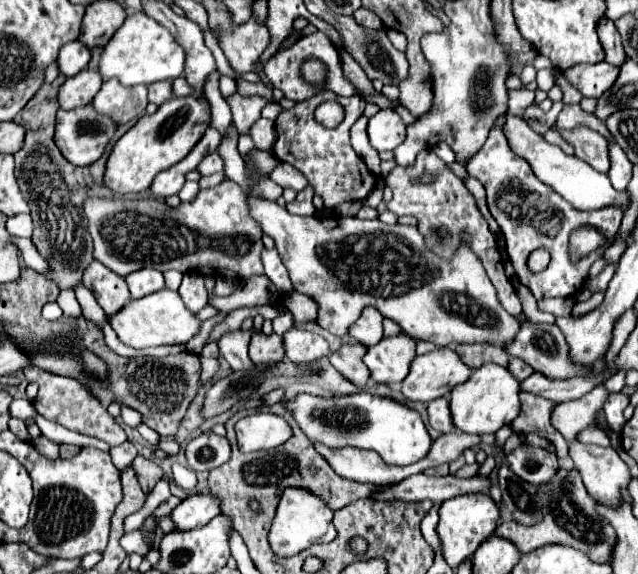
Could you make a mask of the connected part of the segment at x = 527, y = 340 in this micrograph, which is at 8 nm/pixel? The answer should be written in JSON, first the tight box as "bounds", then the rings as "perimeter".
{"bounds":[504,321,592,379],"perimeter":[[[524,321],[522,329],[516,333],[514,343],[504,345],[506,351],[512,357],[520,357],[524,359],[528,365],[534,367],[534,371],[550,377],[550,379],[566,379],[566,377],[580,377],[580,375],[592,375],[590,371],[582,371],[578,365],[574,365],[568,357],[568,345],[566,339],[562,335],[562,331],[558,331],[558,325],[546,325],[546,323],[530,323]]]}

